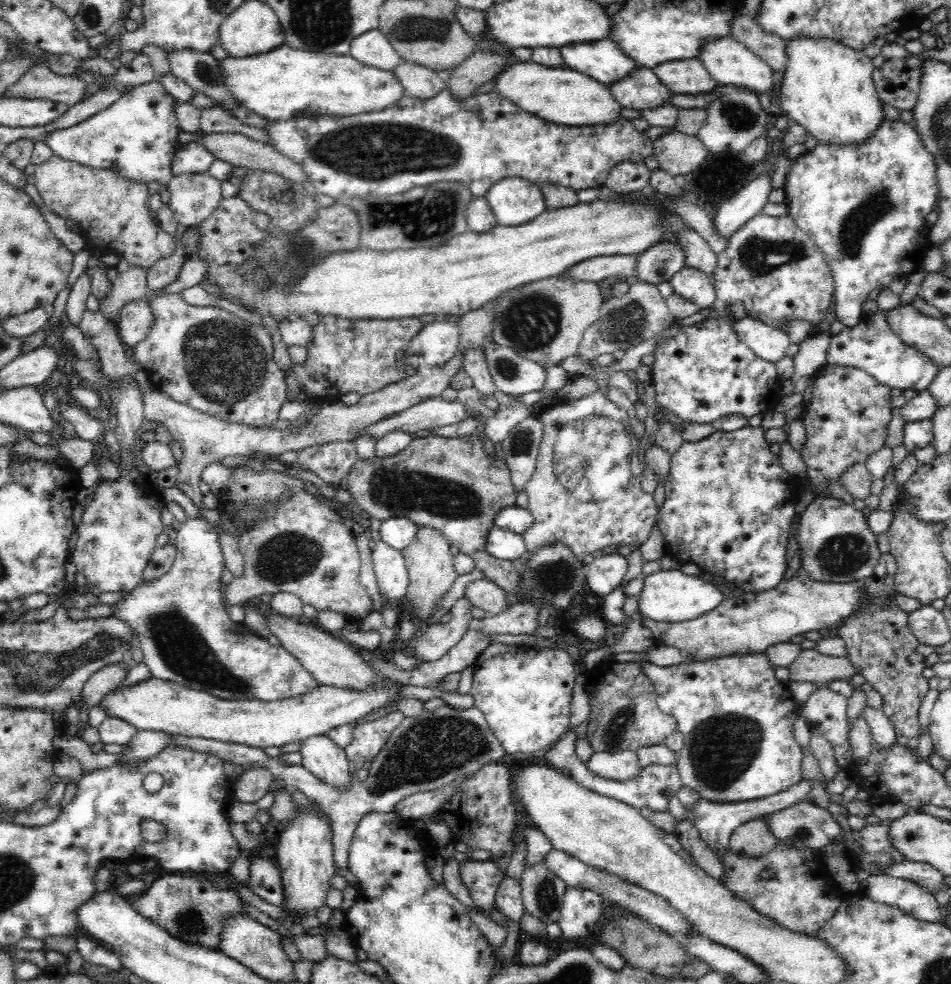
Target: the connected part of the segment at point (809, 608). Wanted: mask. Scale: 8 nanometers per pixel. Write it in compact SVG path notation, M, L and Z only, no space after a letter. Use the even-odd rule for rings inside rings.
M798 569L790 580L780 581L780 584L768 592L742 592L739 598L723 599L716 610L708 612L702 618L678 624L658 623L643 618L641 626L648 628L656 640L679 649L697 662L736 654L764 653L764 650L774 644L790 641L798 634L821 628L836 628L861 604L859 600L863 596L862 586L863 581L823 584L812 581L804 569Z

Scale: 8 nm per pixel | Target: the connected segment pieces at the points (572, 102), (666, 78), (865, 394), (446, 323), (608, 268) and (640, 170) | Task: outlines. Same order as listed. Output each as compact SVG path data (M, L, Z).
M517 61L503 70L493 80L494 91L513 102L526 113L567 126L611 124L619 120L621 107L608 91L608 87L584 73L568 69L545 67L532 62Z
M680 59L663 62L652 68L668 90L673 93L696 95L709 93L718 85L698 59Z
M825 364L818 372L812 377L812 394L808 403L804 404L804 408L799 416L800 421L804 423L804 435L806 435L806 442L804 442L804 446L802 446L800 450L800 454L804 461L804 464L807 468L807 476L806 479L802 480L802 482L806 485L805 489L811 489L815 496L820 497L828 497L829 492L827 492L828 485L831 482L840 483L840 477L843 472L846 472L852 465L855 464L864 464L865 462L878 452L882 447L885 446L885 440L888 432L888 425L893 417L894 408L890 404L891 400L891 389L888 386L879 384L872 376L870 376L866 371L860 370L858 368L852 367L838 367L830 366Z
M456 318L426 323L410 340L408 347L414 356L422 356L428 366L444 366L456 352L458 327Z
M636 255L594 256L566 268L556 279L574 279L597 283L608 276L632 276L636 272Z
M625 161L613 167L604 184L610 190L626 194L640 189L648 189L651 171L644 163Z

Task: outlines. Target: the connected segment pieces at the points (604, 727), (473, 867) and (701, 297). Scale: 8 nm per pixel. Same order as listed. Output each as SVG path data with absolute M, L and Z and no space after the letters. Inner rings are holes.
M609 658L598 663L592 670L584 672L586 678L586 694L590 703L588 728L584 739L590 744L593 752L637 751L643 746L662 744L667 736L677 731L675 719L662 713L658 706L653 682L643 673L642 664L634 662L618 662Z
M494 861L460 863L462 882L470 891L475 906L481 912L494 909L494 896L506 874Z
M683 265L669 281L673 292L693 302L699 309L712 308L718 302L711 278L697 268Z

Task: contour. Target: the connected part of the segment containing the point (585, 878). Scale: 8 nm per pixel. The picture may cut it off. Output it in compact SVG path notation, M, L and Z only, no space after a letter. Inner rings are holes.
M551 848L546 854L545 860L542 862L544 867L550 871L550 873L560 877L566 886L576 888L589 888L595 890L603 896L606 900L610 900L616 905L620 905L625 908L627 912L632 912L640 916L648 924L656 924L660 926L664 933L679 938L689 939L697 934L697 930L693 928L693 924L690 924L685 916L678 912L665 898L642 888L641 886L628 883L620 877L607 873L606 871L598 868L593 868L582 863L580 860L571 856L567 852L562 850L556 850Z

